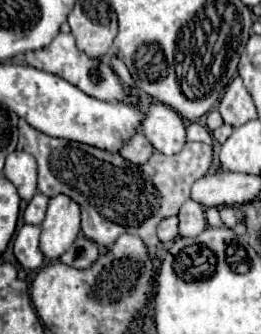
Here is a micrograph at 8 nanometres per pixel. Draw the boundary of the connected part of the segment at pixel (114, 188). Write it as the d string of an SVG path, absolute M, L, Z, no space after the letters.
M19 119L17 149L35 157L39 167L37 189L43 195L67 195L81 207L81 231L87 239L101 247L111 247L119 235L131 233L147 245L149 253L153 253L159 243L155 229L161 219L179 213L181 203L189 199L191 185L209 171L213 161L213 149L209 145L185 143L175 155L153 151L149 163L137 167L119 153L49 137L33 129L25 119Z

